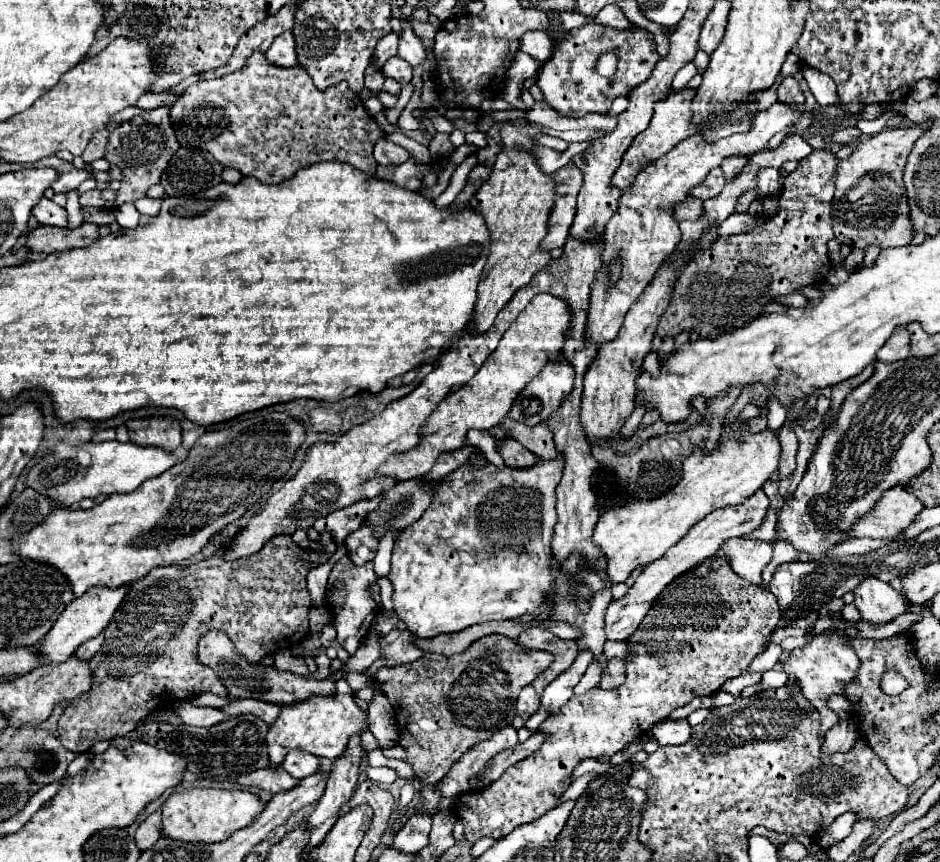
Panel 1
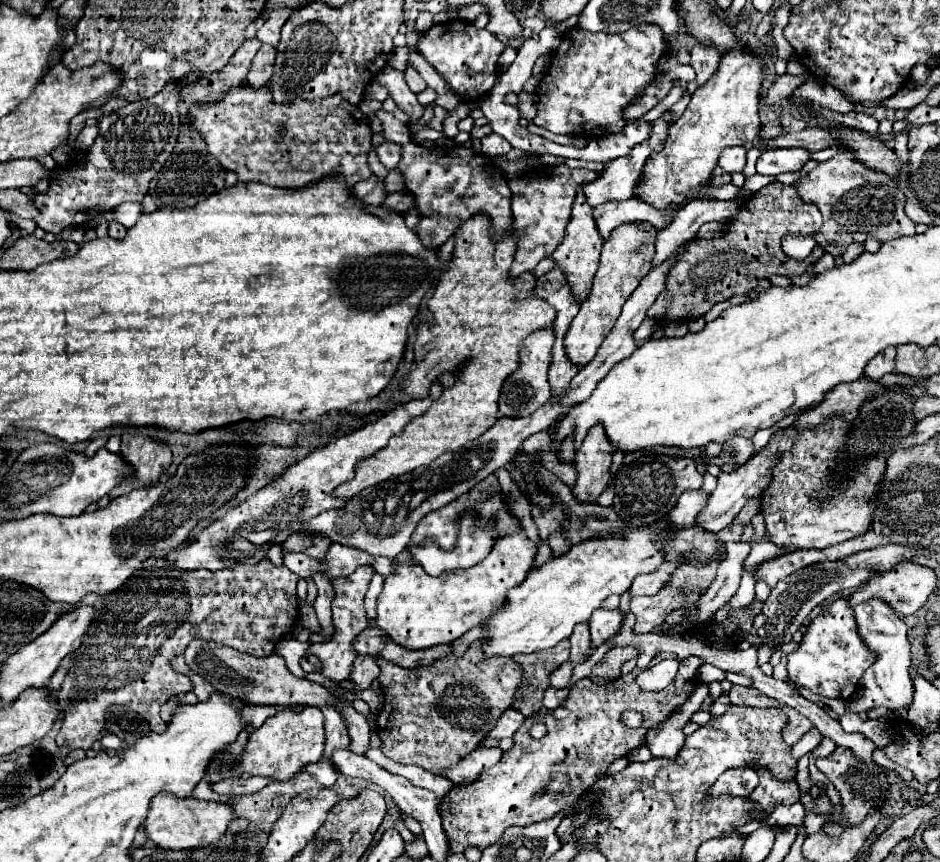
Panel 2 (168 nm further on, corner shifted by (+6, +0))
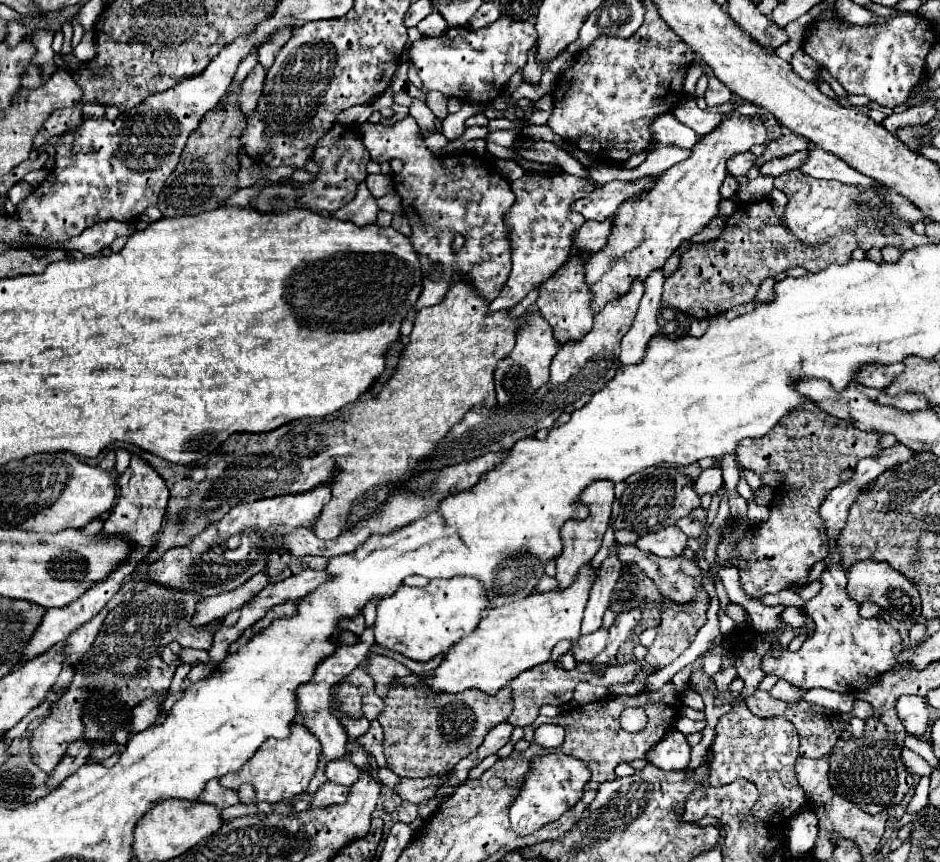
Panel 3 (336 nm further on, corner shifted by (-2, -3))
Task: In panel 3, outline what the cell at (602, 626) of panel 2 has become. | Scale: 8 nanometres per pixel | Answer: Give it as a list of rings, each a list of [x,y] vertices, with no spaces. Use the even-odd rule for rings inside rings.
[[[598,629],[598,631],[590,633],[590,635],[582,635],[580,641],[576,641],[576,645],[570,647],[570,653],[574,655],[576,663],[588,661],[588,659],[596,657],[606,647],[606,641],[608,641],[608,631]]]

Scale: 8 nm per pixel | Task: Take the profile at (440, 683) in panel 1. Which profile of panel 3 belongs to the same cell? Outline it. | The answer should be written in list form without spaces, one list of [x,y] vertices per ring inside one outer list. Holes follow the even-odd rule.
[[[390,685],[384,697],[384,711],[378,715],[384,729],[384,757],[388,769],[398,777],[432,777],[452,771],[460,759],[482,745],[492,727],[508,719],[512,713],[512,697],[508,691],[510,687],[502,689],[496,697],[484,695],[476,689],[458,695],[430,695],[426,685]]]

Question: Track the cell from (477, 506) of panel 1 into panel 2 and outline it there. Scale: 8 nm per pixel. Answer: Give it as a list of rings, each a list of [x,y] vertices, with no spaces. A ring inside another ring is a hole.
[[[488,476],[484,482],[474,486],[472,492],[462,494],[456,502],[426,514],[414,534],[412,542],[420,544],[424,540],[434,540],[442,550],[454,550],[458,532],[460,532],[460,518],[466,512],[474,512],[474,524],[484,528],[488,520],[492,520],[492,528],[502,534],[494,540],[492,552],[472,568],[456,570],[440,576],[430,576],[424,572],[420,564],[412,562],[410,550],[402,550],[396,558],[392,558],[394,572],[384,578],[384,588],[378,596],[378,626],[398,644],[404,648],[428,648],[436,644],[446,644],[458,640],[474,626],[482,626],[484,618],[504,606],[504,596],[508,590],[516,588],[532,570],[536,558],[536,544],[526,536],[522,520],[514,516],[506,506],[504,498],[500,496],[500,484],[496,476]]]

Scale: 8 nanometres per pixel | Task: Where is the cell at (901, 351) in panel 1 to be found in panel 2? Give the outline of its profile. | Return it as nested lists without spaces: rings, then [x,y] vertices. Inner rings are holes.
[[[888,346],[888,350],[882,350],[876,358],[872,358],[872,362],[868,362],[864,374],[872,380],[878,380],[880,376],[894,370],[894,360],[896,360],[896,348]]]

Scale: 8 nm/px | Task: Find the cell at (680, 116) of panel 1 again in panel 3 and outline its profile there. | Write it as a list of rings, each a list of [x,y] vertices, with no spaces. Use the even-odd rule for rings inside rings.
[[[642,177],[634,183],[628,181],[612,181],[602,187],[596,187],[592,193],[588,193],[584,199],[578,199],[572,205],[572,211],[580,213],[586,221],[606,221],[616,213],[616,209],[632,199],[640,197],[640,193],[652,189],[654,181],[650,177]]]

